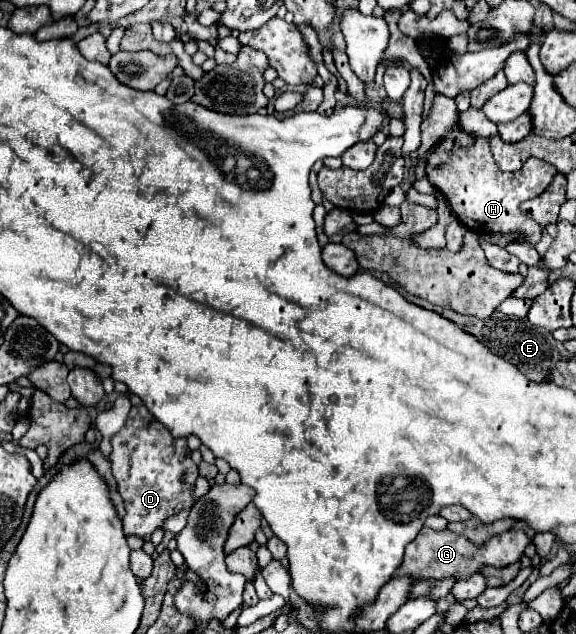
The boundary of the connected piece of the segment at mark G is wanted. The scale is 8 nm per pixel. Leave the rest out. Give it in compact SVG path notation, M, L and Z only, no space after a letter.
M423 526L421 532L417 534L417 538L407 544L405 558L393 576L409 576L413 580L453 578L455 582L459 582L459 580L467 580L473 574L481 572L485 566L505 568L505 566L517 562L523 556L523 550L527 544L529 544L529 538L523 530L505 530L505 532L489 538L483 546L473 546L473 543L461 534L453 534L449 530L437 532L437 530Z

